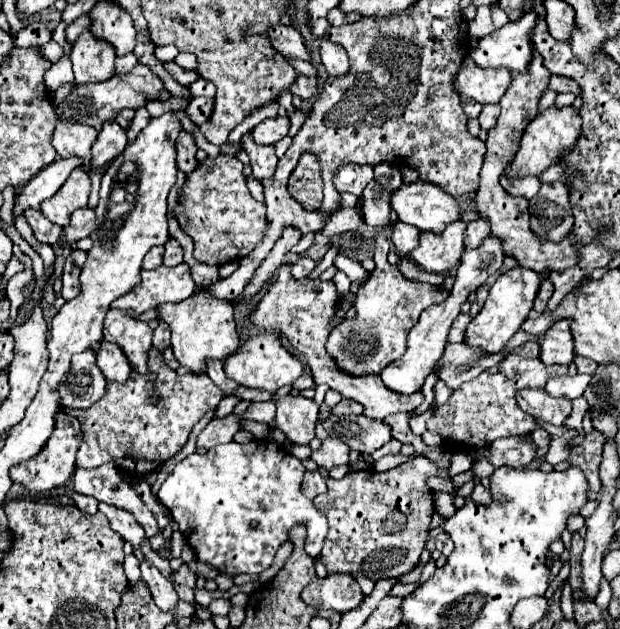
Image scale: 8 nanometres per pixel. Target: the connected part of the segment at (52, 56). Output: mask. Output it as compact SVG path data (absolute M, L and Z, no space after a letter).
M50 40L50 42L44 44L44 46L40 46L40 52L42 52L42 56L46 56L50 62L58 62L60 56L62 56L62 50L60 50L60 46L58 46L54 40Z

